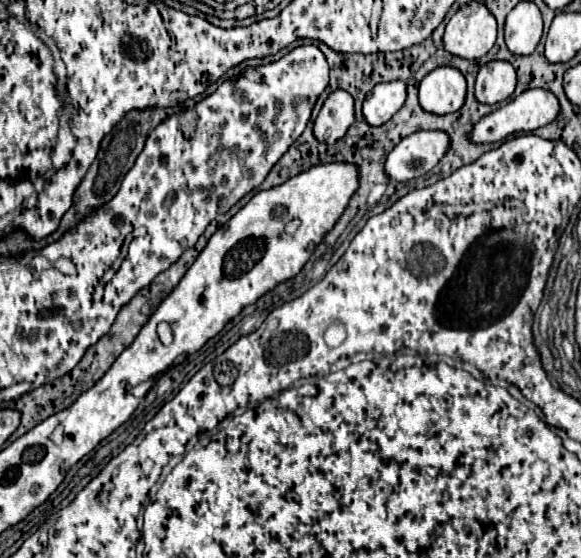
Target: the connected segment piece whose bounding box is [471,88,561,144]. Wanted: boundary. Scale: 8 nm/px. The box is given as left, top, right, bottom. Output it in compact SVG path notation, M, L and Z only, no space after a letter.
M531 88L531 90L525 90L523 94L519 94L515 100L511 100L503 108L483 116L473 126L471 140L483 144L483 142L503 140L503 138L507 138L509 134L515 134L515 132L533 132L533 130L553 122L559 116L559 112L561 112L561 106L559 106L559 100L555 98L555 94L551 94L549 90L543 90L543 88Z

